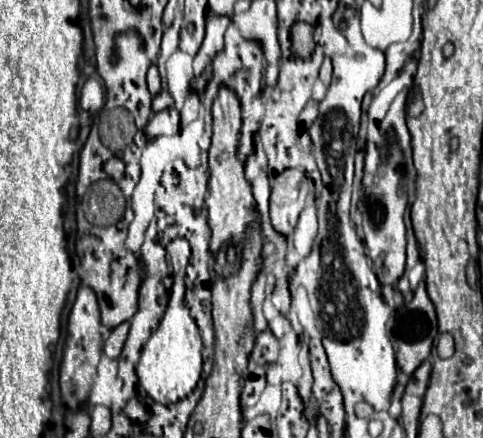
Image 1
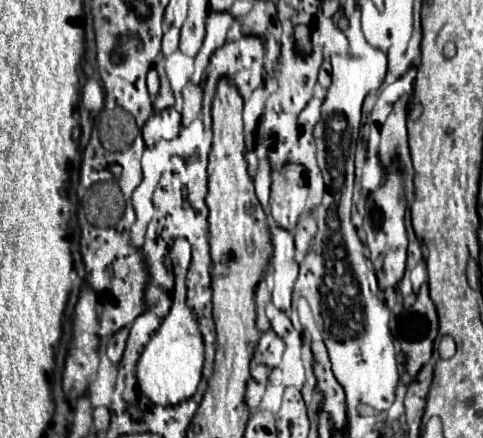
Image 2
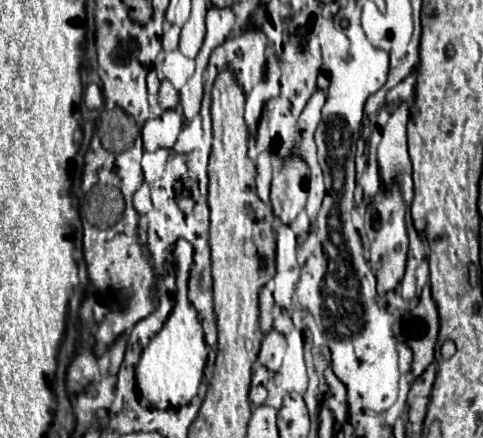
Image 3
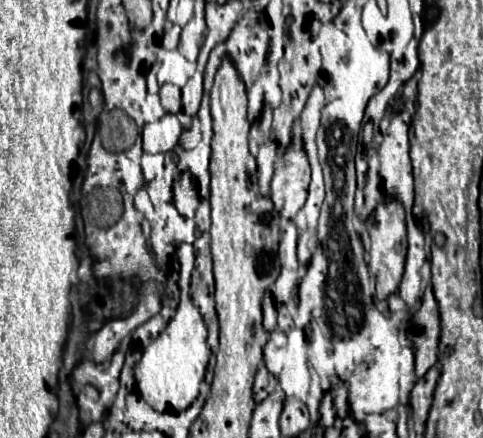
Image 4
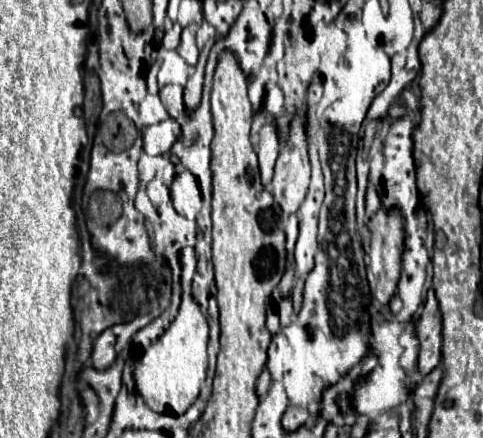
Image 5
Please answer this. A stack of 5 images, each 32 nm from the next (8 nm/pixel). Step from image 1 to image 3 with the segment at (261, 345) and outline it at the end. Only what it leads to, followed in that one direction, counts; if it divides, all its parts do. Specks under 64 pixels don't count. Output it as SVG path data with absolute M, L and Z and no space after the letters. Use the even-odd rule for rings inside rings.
M268 334L260 348L260 362L270 372L278 372L284 354L286 354L286 338L282 334Z

